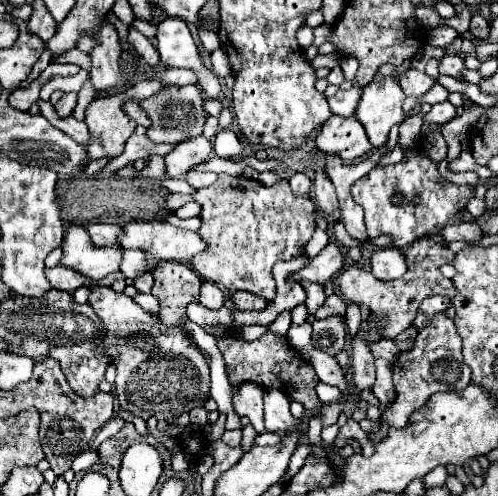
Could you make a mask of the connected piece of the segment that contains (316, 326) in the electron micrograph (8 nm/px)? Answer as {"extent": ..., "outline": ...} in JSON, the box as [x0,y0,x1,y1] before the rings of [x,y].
{"extent":[313,315,347,355],"outline":[[[341,315],[313,321],[313,345],[327,355],[337,355],[347,341],[347,323]]]}

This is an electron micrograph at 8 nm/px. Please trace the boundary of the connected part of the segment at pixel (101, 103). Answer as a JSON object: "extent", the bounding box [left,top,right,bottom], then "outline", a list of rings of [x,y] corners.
{"extent":[85,93,135,159],"outline":[[[123,93],[119,95],[109,95],[109,97],[99,97],[93,99],[89,103],[89,107],[85,109],[85,125],[89,127],[91,133],[91,141],[85,145],[85,151],[89,155],[89,159],[101,159],[101,157],[117,157],[123,153],[125,141],[133,135],[135,131],[135,123],[121,111],[121,103],[125,103],[127,99],[123,97]]]}

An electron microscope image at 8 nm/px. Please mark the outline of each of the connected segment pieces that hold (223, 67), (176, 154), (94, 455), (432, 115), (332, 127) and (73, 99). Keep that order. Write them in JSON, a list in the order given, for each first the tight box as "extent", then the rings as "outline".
[{"extent":[211,49,231,77],"outline":[[[217,49],[217,51],[211,53],[211,63],[213,63],[213,71],[215,71],[215,75],[219,75],[219,77],[227,77],[227,75],[231,75],[231,65],[229,65],[227,55],[225,55],[223,49]]]},{"extent":[165,135,211,177],"outline":[[[203,135],[195,137],[195,139],[185,139],[179,145],[175,145],[173,153],[169,153],[165,157],[165,167],[167,167],[167,175],[169,177],[181,177],[183,173],[187,173],[193,165],[199,165],[203,161],[209,159],[211,155],[211,141],[205,139]]]},{"extent":[73,451,99,471],"outline":[[[83,451],[79,457],[75,457],[73,461],[73,471],[89,471],[93,465],[99,463],[99,453],[97,451]]]},{"extent":[425,101,455,123],"outline":[[[443,101],[443,103],[437,103],[431,107],[431,111],[425,115],[425,123],[447,123],[455,117],[455,107],[449,103],[449,101]]]},{"extent":[315,115,373,161],"outline":[[[331,115],[327,123],[321,125],[315,143],[321,151],[335,153],[343,161],[355,161],[373,149],[367,133],[363,133],[363,125],[359,125],[355,117],[339,115]]]},{"extent":[55,93,77,117],"outline":[[[65,93],[65,95],[57,101],[55,109],[57,109],[59,117],[67,117],[67,115],[73,113],[75,105],[77,105],[77,93]]]}]

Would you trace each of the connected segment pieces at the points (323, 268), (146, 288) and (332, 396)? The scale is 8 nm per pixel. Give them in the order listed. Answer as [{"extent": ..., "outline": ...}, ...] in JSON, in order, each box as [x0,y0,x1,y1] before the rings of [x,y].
[{"extent":[295,243,345,283],"outline":[[[329,243],[317,257],[313,257],[309,261],[309,265],[305,269],[295,273],[295,279],[327,283],[343,271],[343,265],[345,265],[345,255],[343,255],[341,247],[335,243]]]},{"extent":[133,273,153,293],"outline":[[[143,273],[141,277],[137,277],[137,279],[133,281],[133,287],[135,287],[137,291],[141,291],[141,293],[149,293],[151,287],[153,287],[153,275],[151,275],[151,273]]]},{"extent":[317,383,341,403],"outline":[[[319,383],[319,385],[317,385],[317,395],[319,395],[321,403],[333,403],[333,401],[337,401],[337,399],[339,399],[341,391],[339,391],[337,387],[333,387],[333,385]]]}]

